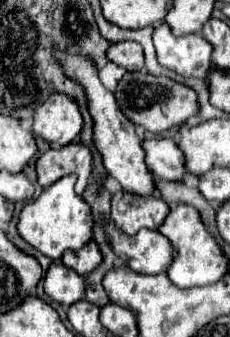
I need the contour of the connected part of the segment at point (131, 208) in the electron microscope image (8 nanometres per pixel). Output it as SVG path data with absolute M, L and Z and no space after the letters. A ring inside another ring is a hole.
M117 191L111 199L111 217L127 233L135 235L139 229L157 229L169 213L169 205L159 195L135 195Z

